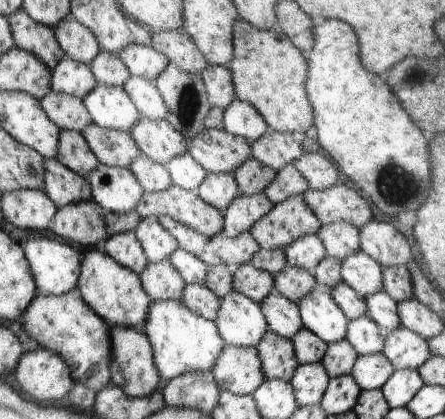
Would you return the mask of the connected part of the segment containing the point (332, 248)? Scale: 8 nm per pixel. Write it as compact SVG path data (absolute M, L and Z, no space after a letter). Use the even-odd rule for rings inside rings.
M337 221L331 224L322 224L316 235L321 239L326 254L338 258L340 262L360 249L360 230L350 222Z

